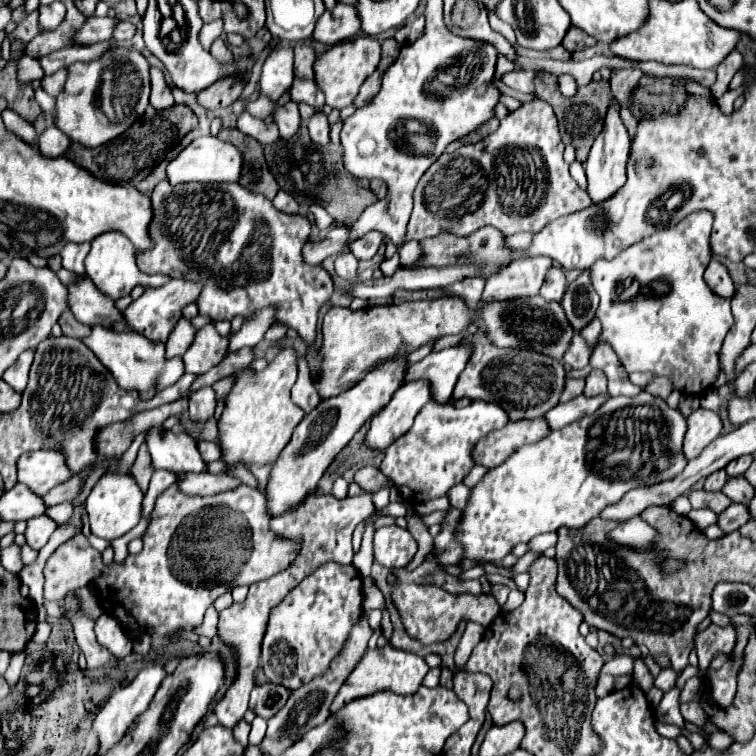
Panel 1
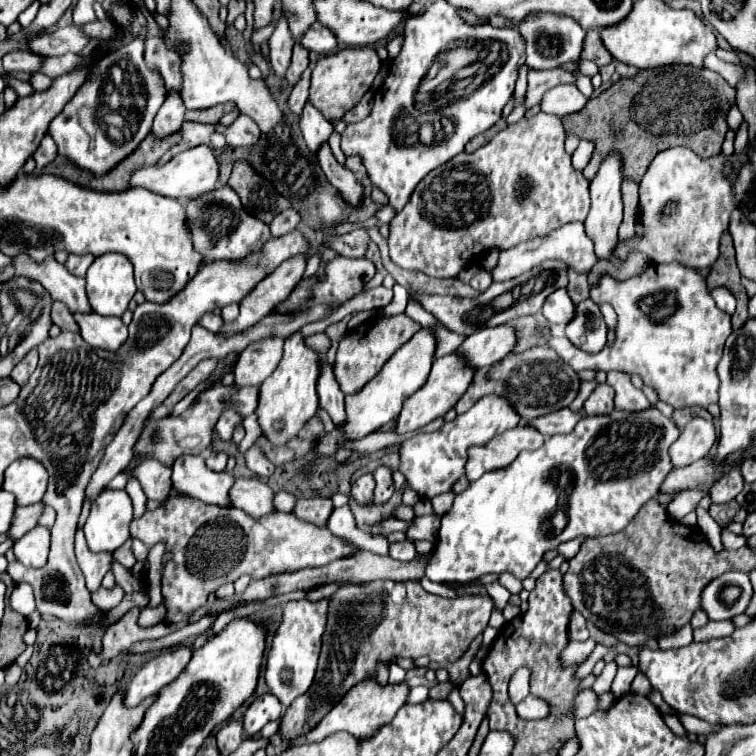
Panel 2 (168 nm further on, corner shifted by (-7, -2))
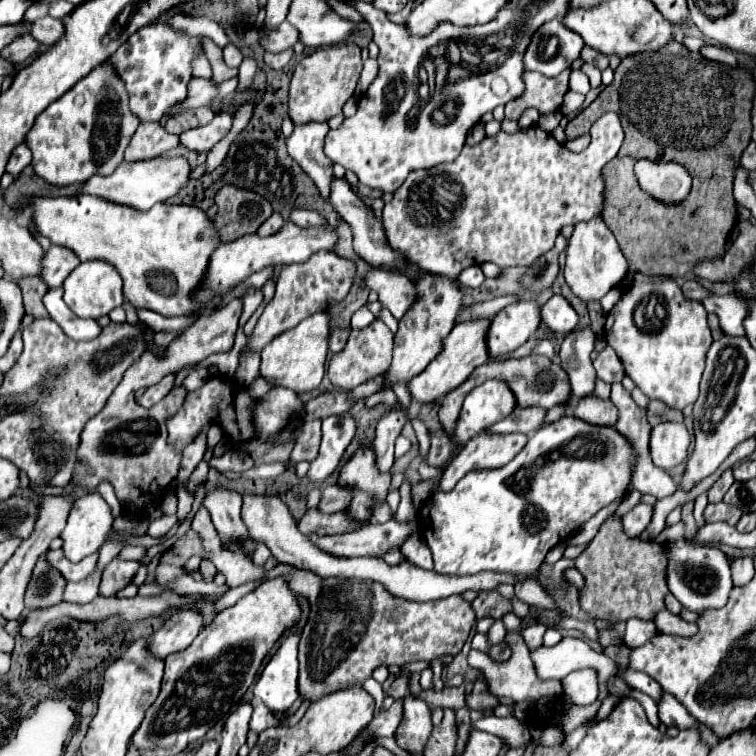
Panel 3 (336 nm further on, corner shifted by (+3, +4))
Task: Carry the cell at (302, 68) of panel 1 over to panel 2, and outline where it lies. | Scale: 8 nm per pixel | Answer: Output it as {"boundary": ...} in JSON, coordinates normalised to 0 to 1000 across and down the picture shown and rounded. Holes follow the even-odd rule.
{"boundary":[[[390,58],[385,87],[380,93],[380,108],[385,114],[390,114],[398,106],[398,98],[406,93],[406,87],[409,87],[409,66],[401,63],[401,61],[396,61],[396,58]]]}

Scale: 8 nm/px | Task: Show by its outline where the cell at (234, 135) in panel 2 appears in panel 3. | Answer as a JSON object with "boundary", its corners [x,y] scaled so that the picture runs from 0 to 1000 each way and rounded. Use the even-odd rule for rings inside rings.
{"boundary":[[[290,148],[274,167],[247,172],[237,180],[237,185],[247,198],[255,198],[261,204],[269,204],[269,201],[274,204],[306,172],[306,164],[308,164],[308,156],[298,148]]]}

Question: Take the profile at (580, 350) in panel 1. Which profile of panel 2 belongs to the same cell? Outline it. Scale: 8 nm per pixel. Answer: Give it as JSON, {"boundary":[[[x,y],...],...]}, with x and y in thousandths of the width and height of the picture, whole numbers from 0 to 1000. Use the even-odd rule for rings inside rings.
{"boundary":[[[888,347],[888,352],[874,349],[858,349],[851,362],[835,365],[829,370],[816,370],[808,362],[798,362],[790,376],[779,384],[779,392],[790,402],[808,402],[819,418],[813,431],[813,452],[803,455],[792,468],[776,468],[774,463],[766,463],[763,458],[755,458],[753,447],[729,447],[726,458],[734,460],[734,466],[742,471],[745,479],[750,479],[761,492],[766,489],[824,489],[829,495],[845,495],[856,511],[864,511],[872,521],[872,529],[882,534],[893,534],[893,540],[906,537],[927,537],[935,540],[938,534],[948,532],[951,526],[951,500],[948,500],[948,481],[956,471],[956,458],[964,442],[970,439],[967,418],[948,407],[938,378],[933,373],[933,365],[927,357],[914,357],[914,352],[896,352],[896,347]]]}

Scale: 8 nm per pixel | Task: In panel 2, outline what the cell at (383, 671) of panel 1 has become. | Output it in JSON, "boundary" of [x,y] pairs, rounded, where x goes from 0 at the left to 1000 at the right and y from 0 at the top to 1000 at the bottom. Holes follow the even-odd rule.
{"boundary":[[[485,897],[485,902],[475,902],[475,907],[467,907],[454,926],[422,955],[417,966],[411,966],[403,974],[396,974],[393,981],[388,984],[401,984],[401,981],[422,981],[440,968],[462,968],[472,976],[491,976],[504,960],[517,955],[517,950],[525,944],[530,934],[536,934],[541,921],[541,907],[538,905],[501,905],[499,897]]]}

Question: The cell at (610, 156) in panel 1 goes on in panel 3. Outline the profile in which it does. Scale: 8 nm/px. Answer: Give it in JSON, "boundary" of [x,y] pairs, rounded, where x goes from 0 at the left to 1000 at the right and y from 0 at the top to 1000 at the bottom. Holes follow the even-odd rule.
{"boundary":[[[790,286],[779,294],[763,296],[758,312],[753,315],[750,341],[745,354],[745,365],[755,386],[774,402],[782,397],[795,397],[808,381],[813,381],[827,368],[827,362],[829,362],[829,344],[821,336],[819,323],[813,312],[806,307],[806,302],[800,299],[798,288]]]}

